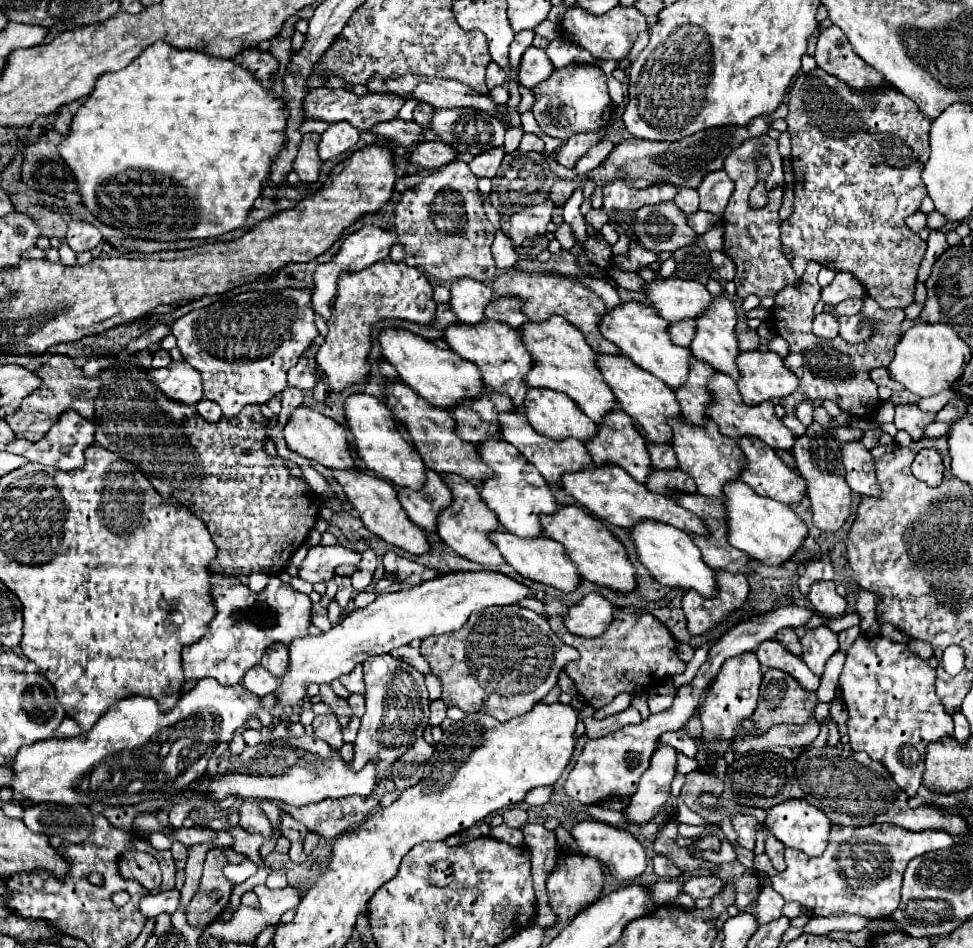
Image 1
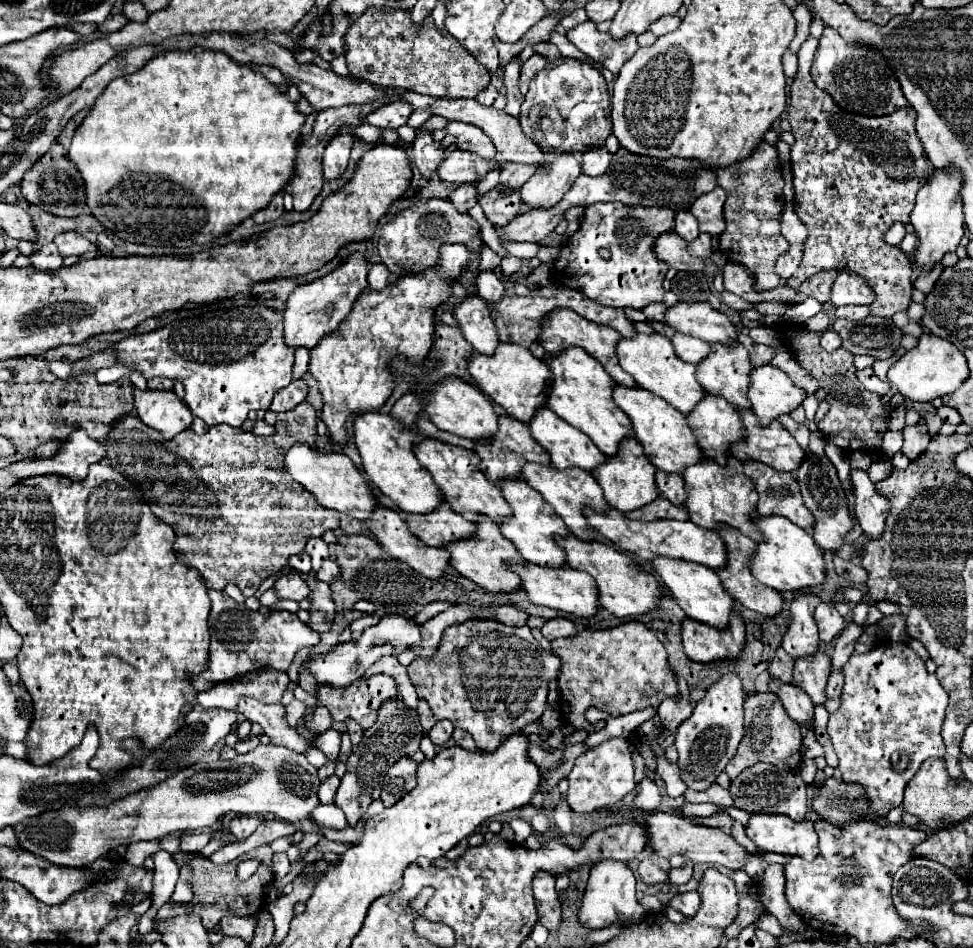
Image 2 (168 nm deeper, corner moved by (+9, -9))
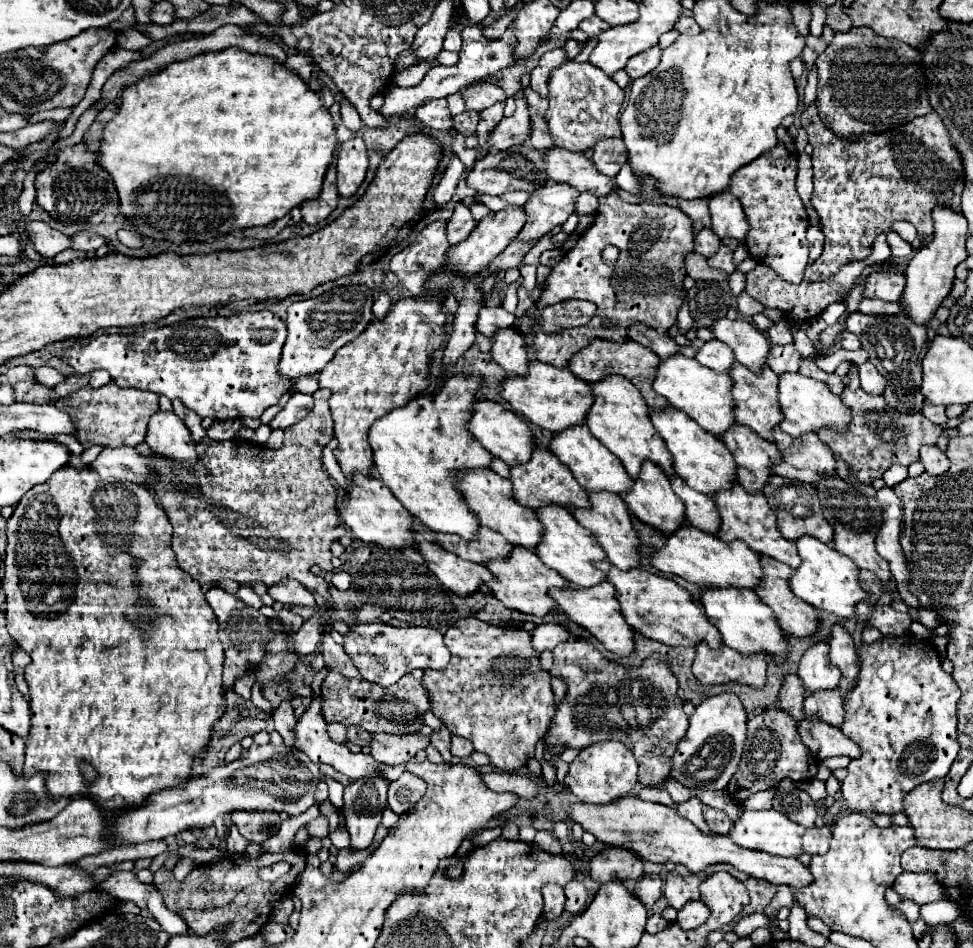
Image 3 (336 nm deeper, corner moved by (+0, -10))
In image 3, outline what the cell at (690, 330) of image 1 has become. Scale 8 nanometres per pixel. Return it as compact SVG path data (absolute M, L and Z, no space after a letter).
M710 340L706 342L698 354L696 354L696 360L706 366L706 368L712 368L716 372L728 372L728 368L732 368L732 364L736 362L734 360L734 352L720 340Z

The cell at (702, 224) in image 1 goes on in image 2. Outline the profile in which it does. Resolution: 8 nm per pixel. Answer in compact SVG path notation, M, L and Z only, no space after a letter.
M701 233L697 239L693 239L693 241L687 245L687 249L689 249L691 255L695 255L695 257L701 257L701 259L709 257L709 255L711 255L711 235Z

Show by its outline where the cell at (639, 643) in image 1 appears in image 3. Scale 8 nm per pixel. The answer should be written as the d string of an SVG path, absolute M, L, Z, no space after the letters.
M590 640L562 642L552 650L552 654L554 654L554 664L550 668L550 674L564 680L566 696L558 704L544 740L544 746L550 750L550 754L560 754L564 748L580 750L580 748L586 748L588 744L602 742L602 740L620 740L634 752L638 760L638 766L640 766L638 782L644 786L662 784L662 780L668 776L668 770L670 770L670 758L688 728L688 716L682 710L684 702L676 694L678 680L668 670L666 662L658 654L654 654L640 668L624 668L620 664L608 662L592 646Z

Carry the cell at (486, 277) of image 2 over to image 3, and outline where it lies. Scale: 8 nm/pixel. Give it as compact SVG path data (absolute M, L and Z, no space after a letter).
M502 306L498 308L482 308L480 316L478 316L478 332L484 334L486 338L492 338L496 334L496 330L500 328L508 328L514 322L514 314L506 312Z

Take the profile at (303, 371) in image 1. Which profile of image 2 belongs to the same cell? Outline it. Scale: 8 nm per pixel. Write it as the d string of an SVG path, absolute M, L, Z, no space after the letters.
M293 379L287 387L283 387L283 391L277 391L271 403L271 411L275 413L289 411L297 407L301 401L305 401L305 397L307 397L307 383L303 379Z

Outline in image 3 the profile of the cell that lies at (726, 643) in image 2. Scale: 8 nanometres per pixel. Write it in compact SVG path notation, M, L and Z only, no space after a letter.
M708 644L696 648L696 660L692 664L692 674L704 686L720 684L746 684L750 688L764 688L766 684L766 660L762 654L742 656L732 648L710 650Z

